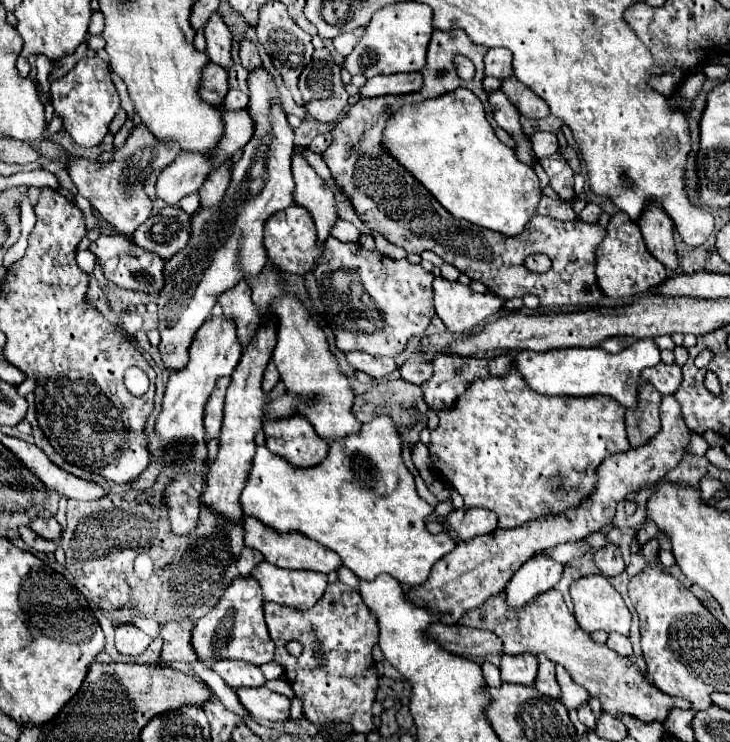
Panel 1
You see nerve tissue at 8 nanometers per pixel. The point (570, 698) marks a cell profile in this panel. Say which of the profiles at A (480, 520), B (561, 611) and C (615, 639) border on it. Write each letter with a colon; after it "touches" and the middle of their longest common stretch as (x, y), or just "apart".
A: apart
B: touches (573, 678)
C: apart

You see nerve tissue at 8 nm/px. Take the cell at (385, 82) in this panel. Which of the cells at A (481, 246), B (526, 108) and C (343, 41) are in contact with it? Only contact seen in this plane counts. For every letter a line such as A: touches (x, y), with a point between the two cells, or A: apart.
A: touches (399, 94)
B: apart
C: apart

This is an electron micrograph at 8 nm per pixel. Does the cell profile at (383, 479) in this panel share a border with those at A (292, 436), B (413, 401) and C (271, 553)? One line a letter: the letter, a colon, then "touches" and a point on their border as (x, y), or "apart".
A: touches (292, 465)
B: touches (388, 419)
C: touches (299, 532)

